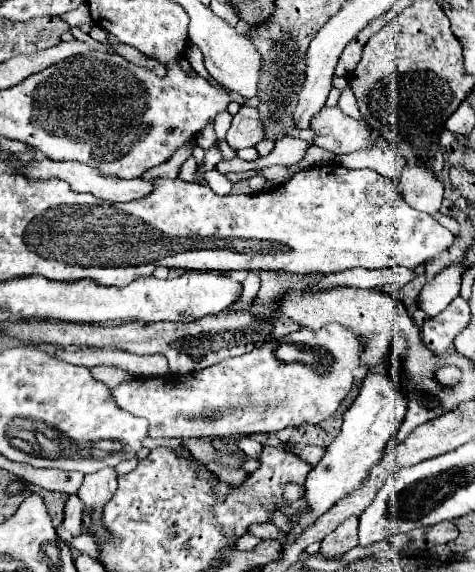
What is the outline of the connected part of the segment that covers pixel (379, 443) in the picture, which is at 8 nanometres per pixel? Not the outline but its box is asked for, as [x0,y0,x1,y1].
[288,368,408,540]

